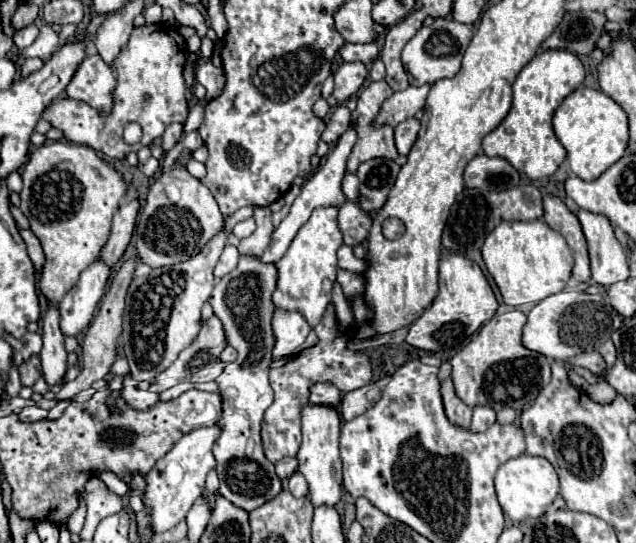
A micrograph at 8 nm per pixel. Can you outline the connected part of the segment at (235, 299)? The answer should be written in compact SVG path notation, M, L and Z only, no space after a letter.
M241 255L239 265L215 285L209 299L215 315L223 323L229 343L239 353L239 357L229 363L215 379L223 397L223 417L219 421L221 437L215 441L213 447L213 455L217 459L215 469L221 481L219 493L245 511L253 511L265 505L267 501L275 499L283 489L273 463L267 461L261 447L261 421L265 409L273 403L273 391L267 373L273 361L271 315L275 309L271 303L271 293L275 291L275 279L275 265L261 263L257 257Z

